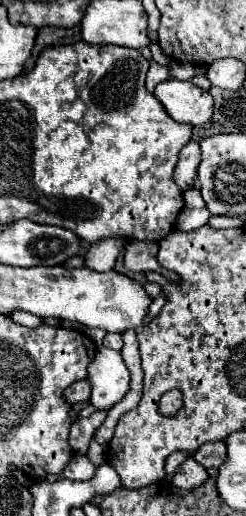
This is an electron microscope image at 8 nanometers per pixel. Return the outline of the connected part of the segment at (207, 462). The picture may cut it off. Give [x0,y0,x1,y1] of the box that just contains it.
[194,442,226,468]

